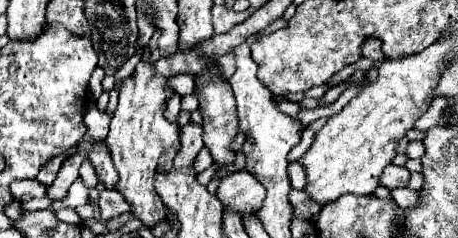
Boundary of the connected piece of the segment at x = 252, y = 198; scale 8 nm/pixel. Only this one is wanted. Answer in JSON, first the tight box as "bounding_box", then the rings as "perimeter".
{"bounding_box":[217,169,265,217],"perimeter":[[[241,169],[221,179],[217,197],[225,207],[231,207],[243,217],[253,209],[261,209],[265,199],[265,187],[257,183],[251,173]]]}

